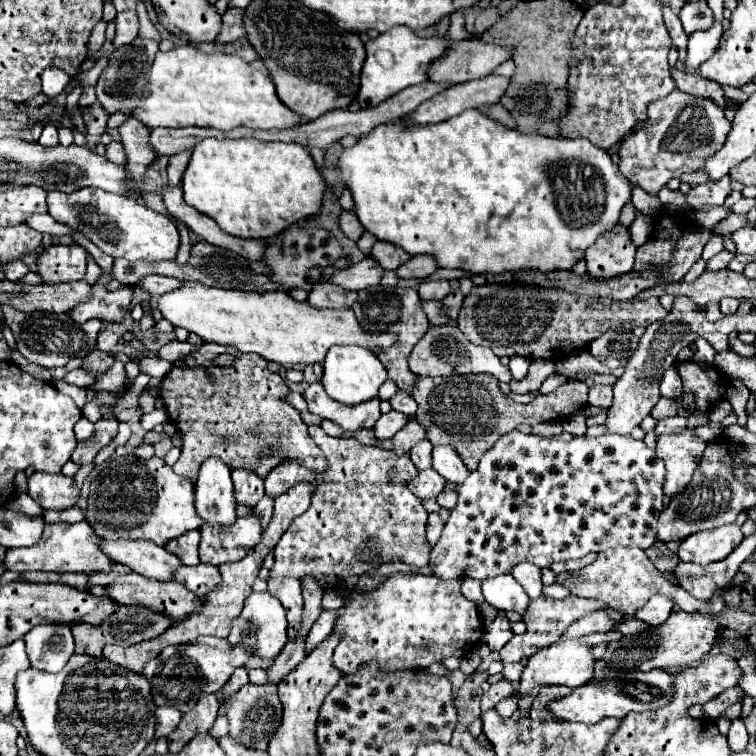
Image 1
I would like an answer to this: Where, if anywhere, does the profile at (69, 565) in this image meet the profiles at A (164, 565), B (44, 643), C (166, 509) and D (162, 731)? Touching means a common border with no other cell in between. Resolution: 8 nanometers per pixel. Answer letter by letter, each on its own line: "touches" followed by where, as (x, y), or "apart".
A: touches (107, 554)
B: apart
C: touches (93, 529)
D: apart

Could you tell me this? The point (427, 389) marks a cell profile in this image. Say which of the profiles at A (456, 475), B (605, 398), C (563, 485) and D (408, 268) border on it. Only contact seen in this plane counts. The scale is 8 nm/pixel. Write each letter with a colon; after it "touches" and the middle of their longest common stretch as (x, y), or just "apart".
A: touches (457, 454)
B: touches (587, 396)
C: touches (491, 447)
D: apart

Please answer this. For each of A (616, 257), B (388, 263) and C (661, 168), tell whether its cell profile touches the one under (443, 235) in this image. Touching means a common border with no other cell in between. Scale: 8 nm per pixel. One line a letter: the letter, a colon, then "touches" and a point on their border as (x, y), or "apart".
A: touches (599, 237)
B: touches (395, 245)
C: touches (623, 174)

